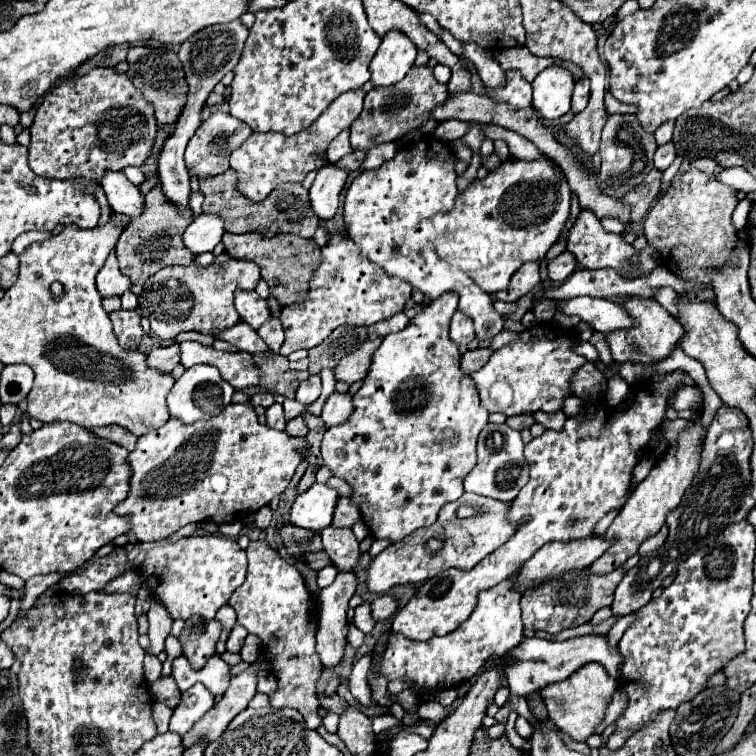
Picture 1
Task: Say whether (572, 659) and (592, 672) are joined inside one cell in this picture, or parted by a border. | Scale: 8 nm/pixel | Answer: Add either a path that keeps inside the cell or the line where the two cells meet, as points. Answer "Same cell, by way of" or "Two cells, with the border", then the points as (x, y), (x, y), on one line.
Two cells, with the border (539, 693), (541, 689), (546, 689), (549, 685), (567, 680), (583, 665), (592, 662), (602, 663), (607, 673), (617, 680)

